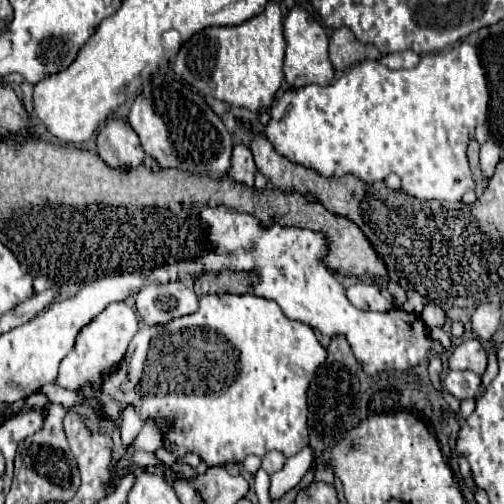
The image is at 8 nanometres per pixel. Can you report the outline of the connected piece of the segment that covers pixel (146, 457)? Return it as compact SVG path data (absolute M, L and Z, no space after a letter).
M133 452L131 462L141 466L161 466L161 460L155 454L147 454L147 452Z

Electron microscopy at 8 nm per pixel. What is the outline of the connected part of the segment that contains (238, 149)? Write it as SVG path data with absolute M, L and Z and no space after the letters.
M243 144L235 146L235 150L233 150L233 168L231 168L231 172L225 174L225 176L233 178L233 180L237 180L237 182L245 182L247 186L253 186L255 170L257 170L257 168L255 168L255 162L253 162L253 156L251 156L249 148L243 146Z

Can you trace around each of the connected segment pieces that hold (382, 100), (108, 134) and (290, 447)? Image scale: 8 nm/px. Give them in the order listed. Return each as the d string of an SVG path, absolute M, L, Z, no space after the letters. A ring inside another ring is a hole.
M461 42L451 50L423 54L419 64L409 70L389 70L377 60L363 60L329 86L311 84L289 90L271 108L271 122L265 134L281 156L311 166L323 176L351 172L363 182L377 182L395 172L403 182L403 190L413 198L459 202L467 190L475 188L465 150L475 136L475 126L487 122L489 100L477 50Z
M111 116L99 130L97 150L105 164L111 168L133 168L143 162L143 148L139 136L125 118Z
M223 294L223 296L221 296L221 324L219 324L219 296L203 296L199 302L201 302L201 306L199 306L199 310L197 310L195 314L175 318L175 320L171 320L171 322L165 324L165 326L141 326L141 328L139 328L139 332L135 334L135 338L133 338L131 344L129 344L127 358L121 362L119 370L117 370L115 374L107 376L107 378L103 380L103 384L97 388L99 408L105 412L105 418L115 420L115 418L119 416L119 412L121 412L127 404L135 406L135 410L139 412L141 420L145 420L145 418L163 418L163 416L175 414L175 416L179 416L181 420L177 420L177 430L169 434L169 440L173 442L173 444L171 444L171 452L177 454L177 456L181 456L181 454L185 454L187 450L193 450L193 452L197 452L197 454L203 458L203 462L207 462L209 466L221 466L221 464L229 464L229 462L237 462L237 464L239 464L239 462L243 462L245 456L249 456L249 454L255 454L255 456L263 458L269 450L281 450L281 452L287 454L287 456L297 454L297 452L307 444L307 388L309 388L311 380L315 378L315 372L319 370L319 364L323 364L323 360L325 360L325 356L327 356L327 350L319 344L319 340L315 338L315 332L313 332L307 324L297 322L297 320L289 320L273 300L265 300L265 298L259 298L259 296L253 296L253 294L243 294L243 296ZM199 340L201 340L201 344L207 342L207 346L215 346L215 348L211 348L211 350L207 348L207 350L205 350L205 348L201 348ZM217 352L223 354L223 356L219 356L219 366L217 366L217 356L215 356ZM131 368L135 368L135 372L143 372L143 376L139 376L139 378L135 378L135 380L131 378L131 392L127 392L127 388L123 388L123 380L127 380L127 376L131 376ZM191 370L193 370L193 374L195 374L195 384L187 388L187 384L193 382Z

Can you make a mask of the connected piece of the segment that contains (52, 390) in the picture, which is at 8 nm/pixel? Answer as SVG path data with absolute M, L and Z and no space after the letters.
M51 382L51 384L45 384L41 388L41 392L49 398L49 402L57 402L57 404L63 404L65 408L73 408L73 406L79 406L83 402L83 396L79 392L71 392L71 390L65 390L65 388L59 388L59 384Z

